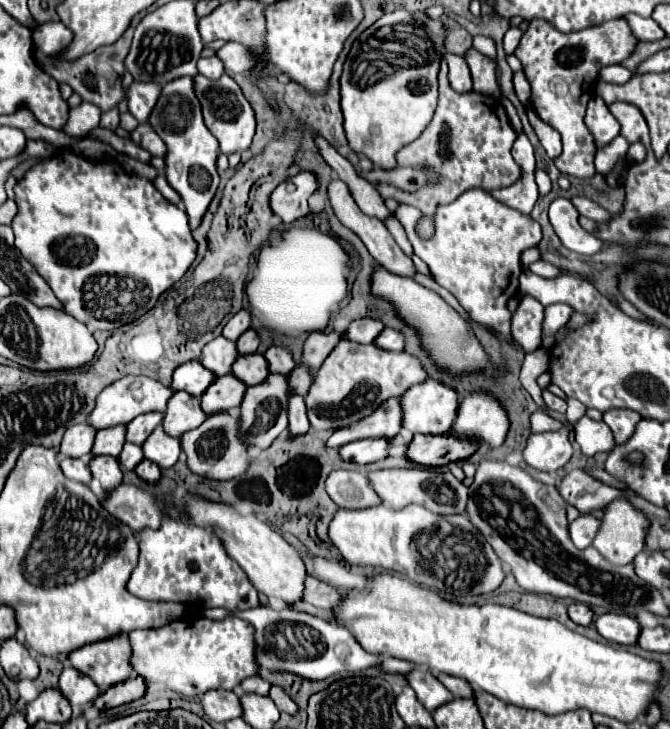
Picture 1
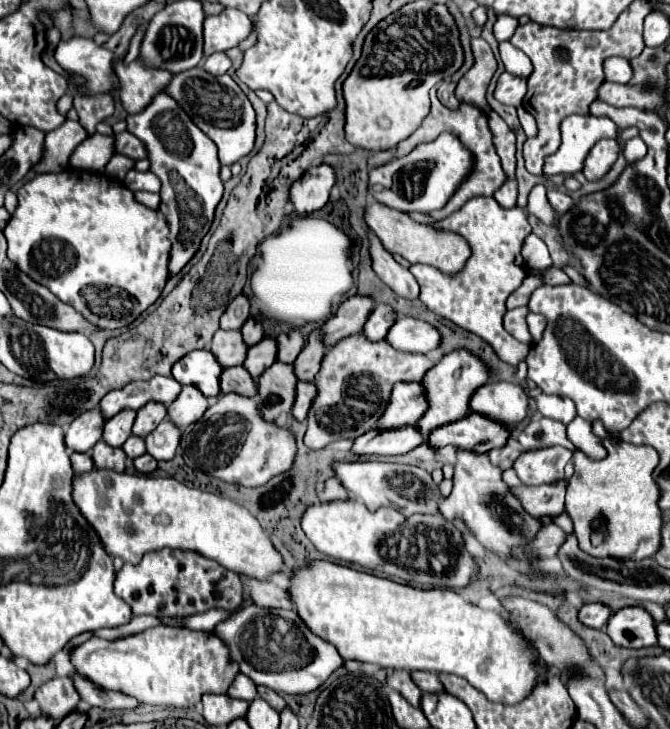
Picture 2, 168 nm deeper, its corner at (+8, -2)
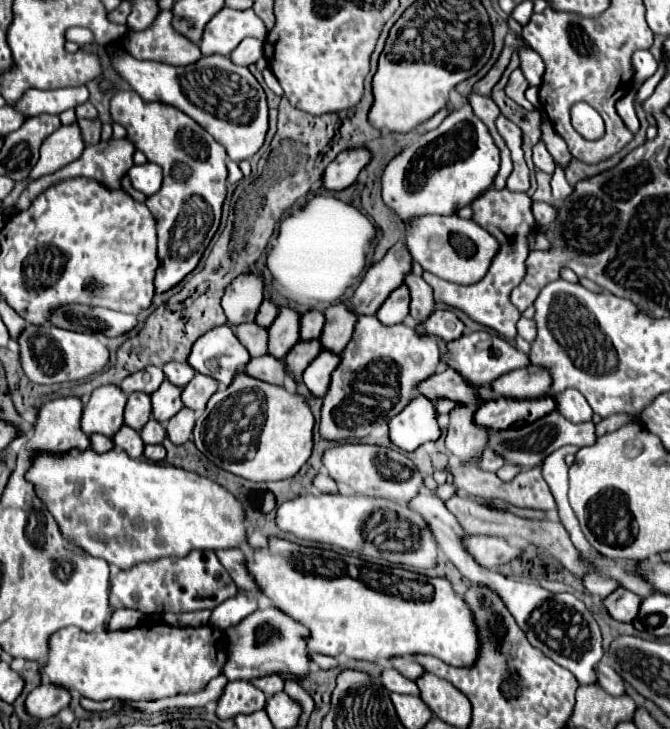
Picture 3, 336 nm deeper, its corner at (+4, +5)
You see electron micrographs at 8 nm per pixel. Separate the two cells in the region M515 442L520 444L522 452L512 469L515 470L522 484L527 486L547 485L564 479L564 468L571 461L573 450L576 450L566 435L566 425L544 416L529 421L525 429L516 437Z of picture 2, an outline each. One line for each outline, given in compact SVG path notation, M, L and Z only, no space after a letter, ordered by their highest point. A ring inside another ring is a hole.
M544 416L529 421L515 442L520 444L522 452L554 446L565 447L572 452L576 450L566 435L566 425Z
M561 446L524 451L512 469L524 485L547 485L564 479L564 468L571 457L572 451Z

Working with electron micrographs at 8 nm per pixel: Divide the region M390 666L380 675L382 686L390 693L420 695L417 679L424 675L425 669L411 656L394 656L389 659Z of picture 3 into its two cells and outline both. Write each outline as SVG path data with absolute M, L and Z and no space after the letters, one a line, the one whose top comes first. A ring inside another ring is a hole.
M394 656L393 659L389 659L389 662L390 667L398 670L408 680L417 681L425 673L425 669L411 656Z
M390 666L383 670L383 673L380 675L380 682L390 693L420 695L416 681L408 680L398 670Z

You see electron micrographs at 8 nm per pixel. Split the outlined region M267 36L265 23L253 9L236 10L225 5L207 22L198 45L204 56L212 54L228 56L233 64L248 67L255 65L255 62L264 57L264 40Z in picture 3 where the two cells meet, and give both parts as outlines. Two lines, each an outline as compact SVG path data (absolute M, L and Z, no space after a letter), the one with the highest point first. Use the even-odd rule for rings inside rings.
M225 5L207 22L198 45L204 56L217 54L229 57L244 38L265 40L267 36L265 23L253 9L236 10Z
M247 37L231 52L228 58L233 61L233 64L248 67L255 65L255 62L263 57L264 40L258 40L258 38L255 37Z

